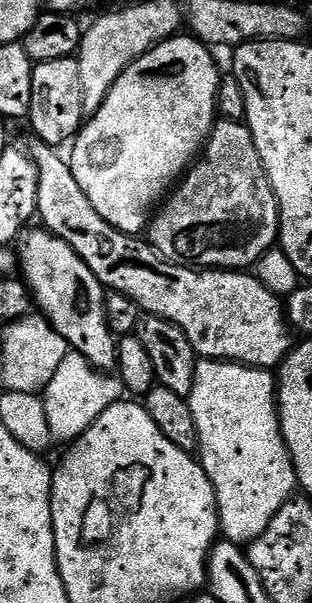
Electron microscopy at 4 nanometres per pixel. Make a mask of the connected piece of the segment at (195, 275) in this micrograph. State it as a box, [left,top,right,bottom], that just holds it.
[26,138,294,369]

